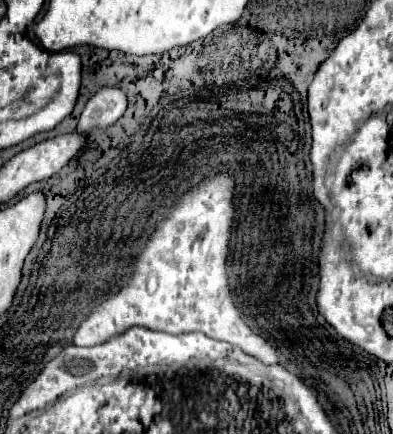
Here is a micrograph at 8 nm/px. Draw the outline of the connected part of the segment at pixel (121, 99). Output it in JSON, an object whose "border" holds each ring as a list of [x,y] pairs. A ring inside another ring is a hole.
{"border":[[[102,88],[86,102],[76,130],[86,134],[94,128],[108,128],[126,112],[126,108],[128,98],[120,88]]]}

